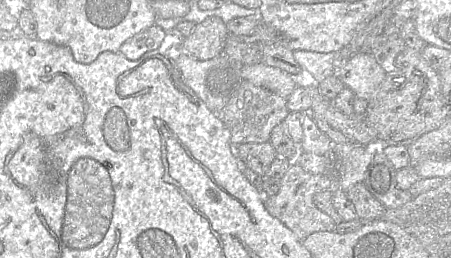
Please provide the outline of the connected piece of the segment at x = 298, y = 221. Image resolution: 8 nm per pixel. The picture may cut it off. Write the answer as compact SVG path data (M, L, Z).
M292 161L286 174L280 181L278 193L275 196L267 198L264 205L270 215L280 220L303 242L312 233L336 231L334 221L315 206L313 197L318 192L326 190L334 192L338 188L336 186L336 180L332 177L326 174L306 172L295 161Z

